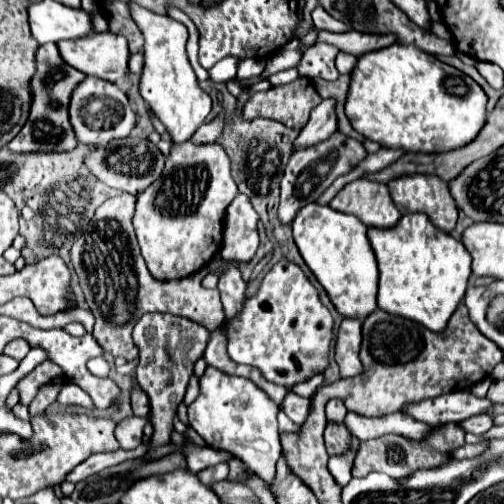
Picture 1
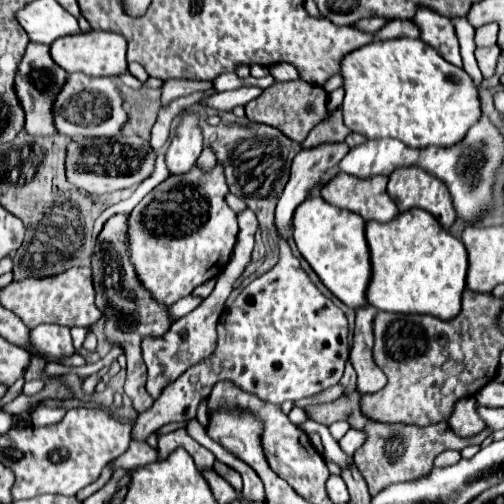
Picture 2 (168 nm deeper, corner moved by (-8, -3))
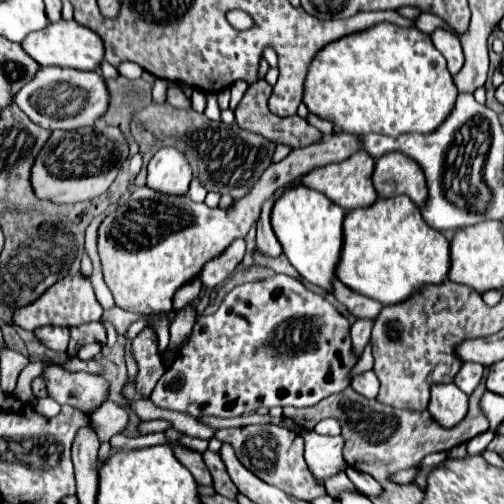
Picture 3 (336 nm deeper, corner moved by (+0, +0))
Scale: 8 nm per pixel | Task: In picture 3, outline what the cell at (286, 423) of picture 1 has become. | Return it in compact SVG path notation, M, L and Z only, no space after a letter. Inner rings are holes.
M264 425L264 427L240 427L240 429L218 429L216 439L222 443L230 443L236 451L236 457L240 463L252 471L256 477L260 477L264 483L274 485L292 497L298 497L302 501L312 501L316 497L322 497L326 491L314 481L312 473L308 471L308 465L304 461L304 439L300 433L276 427L276 425Z

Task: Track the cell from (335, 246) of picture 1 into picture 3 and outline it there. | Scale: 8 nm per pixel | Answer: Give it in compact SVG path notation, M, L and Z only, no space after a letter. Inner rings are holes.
M302 183L286 189L274 201L270 215L274 235L278 237L288 261L300 271L300 275L306 281L322 289L330 289L330 281L336 279L334 271L342 249L342 221L344 221L342 207L332 203L320 191L312 191Z

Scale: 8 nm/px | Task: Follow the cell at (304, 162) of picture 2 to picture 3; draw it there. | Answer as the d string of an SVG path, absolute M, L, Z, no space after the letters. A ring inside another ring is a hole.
M278 189L274 197L270 197L266 203L264 203L264 209L262 209L262 215L258 219L258 235L256 235L256 251L266 255L266 257L280 257L282 255L282 247L280 243L276 241L276 235L272 233L272 227L270 227L270 211L272 211L272 205L276 201L276 197L280 197L280 191L284 189Z

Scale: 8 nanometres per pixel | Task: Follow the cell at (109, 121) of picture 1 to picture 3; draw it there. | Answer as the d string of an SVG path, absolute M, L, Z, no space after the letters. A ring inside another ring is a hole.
M40 67L32 81L14 95L16 105L40 127L54 129L78 129L94 125L108 109L108 89L104 79L96 71L78 71L62 67Z

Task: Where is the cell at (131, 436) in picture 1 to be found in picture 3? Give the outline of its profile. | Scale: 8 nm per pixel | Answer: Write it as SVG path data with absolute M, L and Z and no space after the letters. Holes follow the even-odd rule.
M274 275L266 281L234 287L220 309L194 323L188 343L180 349L174 363L160 377L150 399L158 407L176 409L194 417L238 417L262 407L312 407L322 399L350 387L350 371L360 357L354 357L350 323L322 295L306 289L298 279ZM308 321L308 325L306 325ZM278 339L278 349L272 341Z

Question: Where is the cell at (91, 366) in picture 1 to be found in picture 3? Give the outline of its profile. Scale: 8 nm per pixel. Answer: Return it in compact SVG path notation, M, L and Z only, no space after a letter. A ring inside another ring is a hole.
M46 365L48 393L60 405L70 405L86 415L108 399L108 381L90 373L68 373L60 365Z

